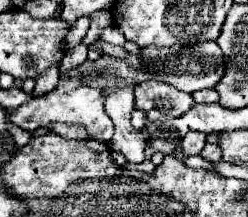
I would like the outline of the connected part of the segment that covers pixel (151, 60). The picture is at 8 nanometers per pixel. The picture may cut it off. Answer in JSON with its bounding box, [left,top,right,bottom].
[109,41,223,93]

